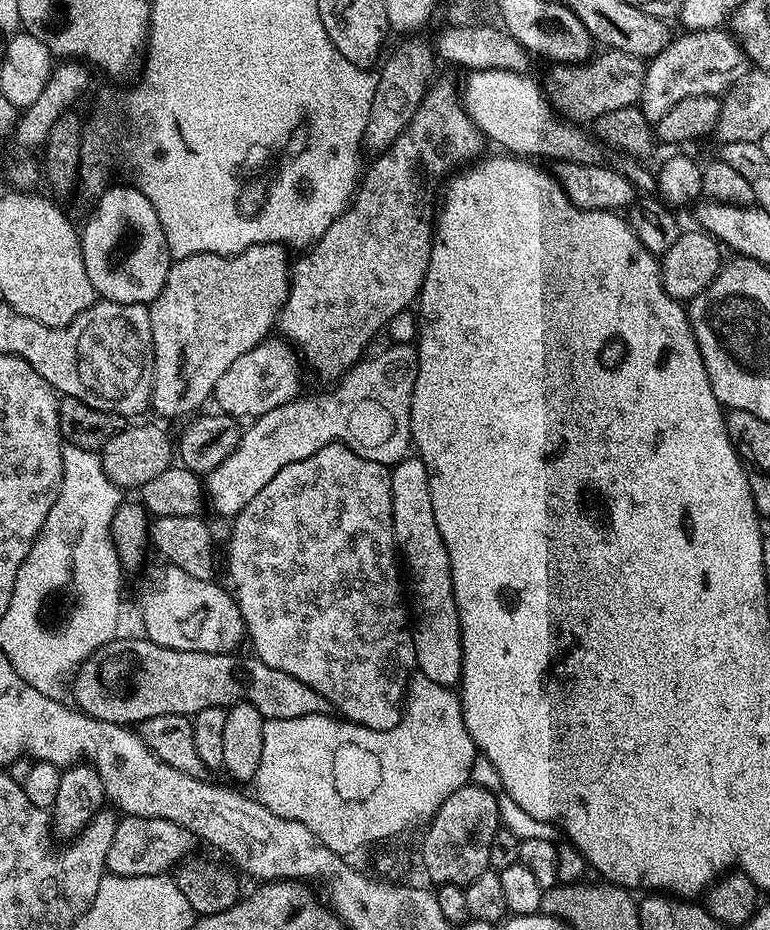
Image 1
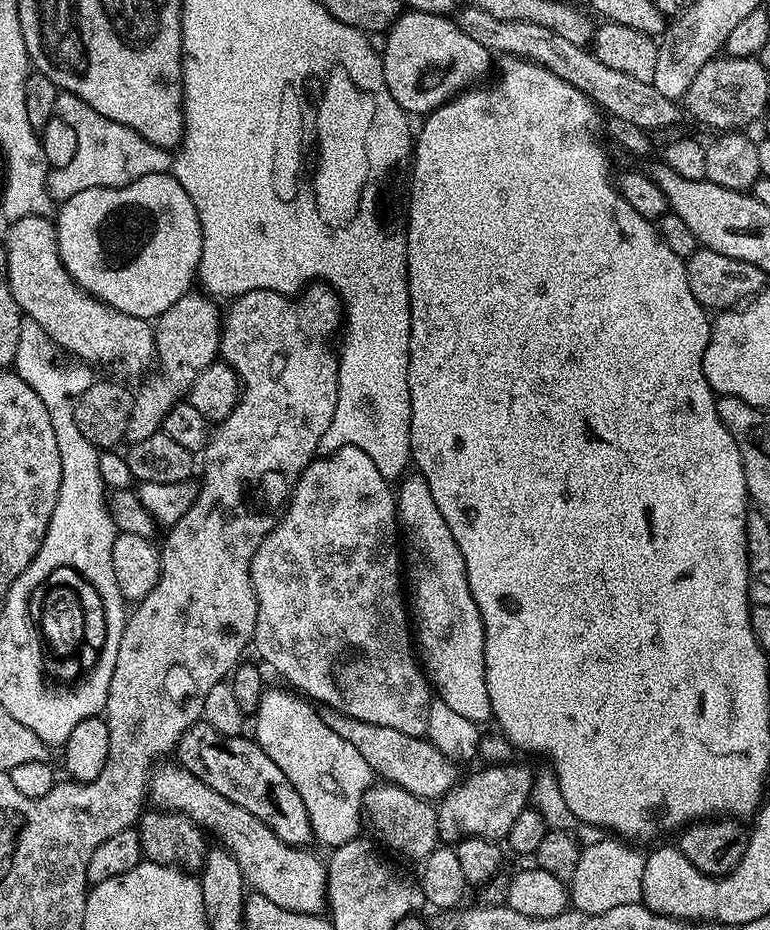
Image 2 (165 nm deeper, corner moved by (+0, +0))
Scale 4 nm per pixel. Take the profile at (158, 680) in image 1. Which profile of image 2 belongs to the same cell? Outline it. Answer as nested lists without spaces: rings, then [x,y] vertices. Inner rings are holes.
[[[321,707],[319,714],[322,722],[326,722],[326,726],[330,726],[338,738],[346,738],[346,742],[350,742],[350,746],[362,754],[366,766],[370,766],[372,773],[381,781],[396,784],[402,790],[426,801],[436,802],[461,779],[462,772],[456,769],[459,768],[457,761],[446,758],[424,736],[402,734],[402,730],[394,730],[390,726],[374,726],[374,722],[362,722],[358,718],[343,716],[333,708]]]

